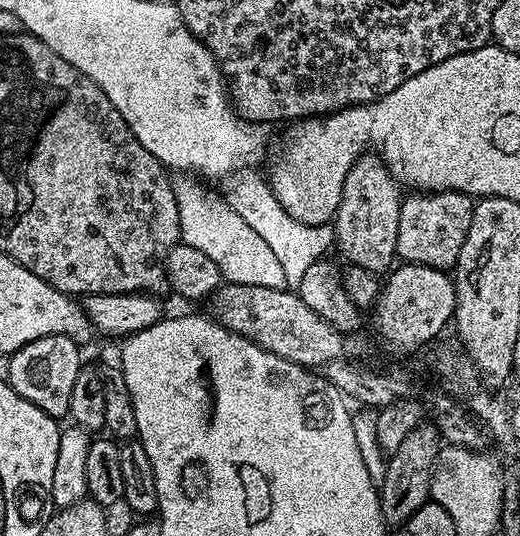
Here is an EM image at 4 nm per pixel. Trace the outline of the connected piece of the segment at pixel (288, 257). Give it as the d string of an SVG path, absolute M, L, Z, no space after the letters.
M250 171L225 176L224 202L236 213L240 213L240 218L270 246L272 254L280 260L280 265L284 268L286 287L296 289L300 285L300 280L304 278L304 272L311 265L316 265L316 261L327 254L326 250L329 247L335 246L334 228L330 223L304 225L300 221L296 221L287 213L284 205L280 205L280 201L276 201L267 180L263 176L261 179L256 174L258 173Z

